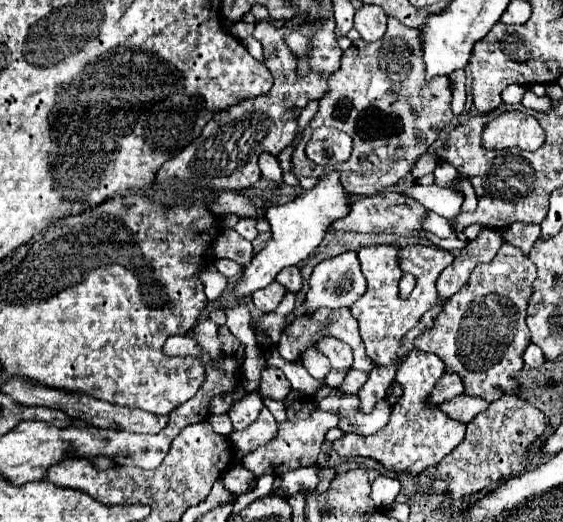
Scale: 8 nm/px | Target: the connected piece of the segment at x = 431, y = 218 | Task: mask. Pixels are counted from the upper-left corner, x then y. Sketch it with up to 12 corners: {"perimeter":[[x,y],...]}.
{"perimeter":[[429,212],[423,228],[439,238],[453,236],[449,220]]}

